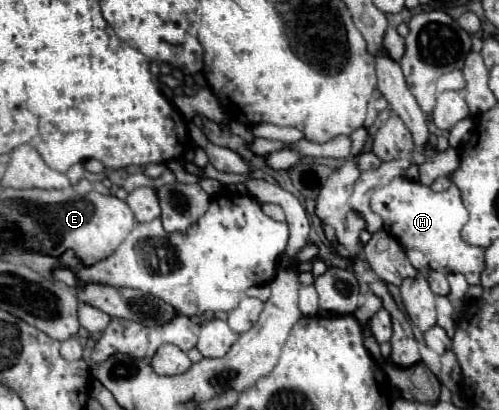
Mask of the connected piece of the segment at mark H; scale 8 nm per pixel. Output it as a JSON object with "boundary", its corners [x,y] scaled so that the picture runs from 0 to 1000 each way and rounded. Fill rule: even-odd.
{"boundary":[[[812,432],[788,437],[780,451],[756,461],[743,480],[743,510],[768,534],[768,554],[812,607],[840,607],[864,632],[864,656],[880,666],[928,666],[940,695],[960,690],[968,661],[968,607],[932,593],[920,578],[924,554],[936,544],[936,510],[924,495],[920,461],[904,451],[896,466],[872,471],[864,456],[820,441]]]}

